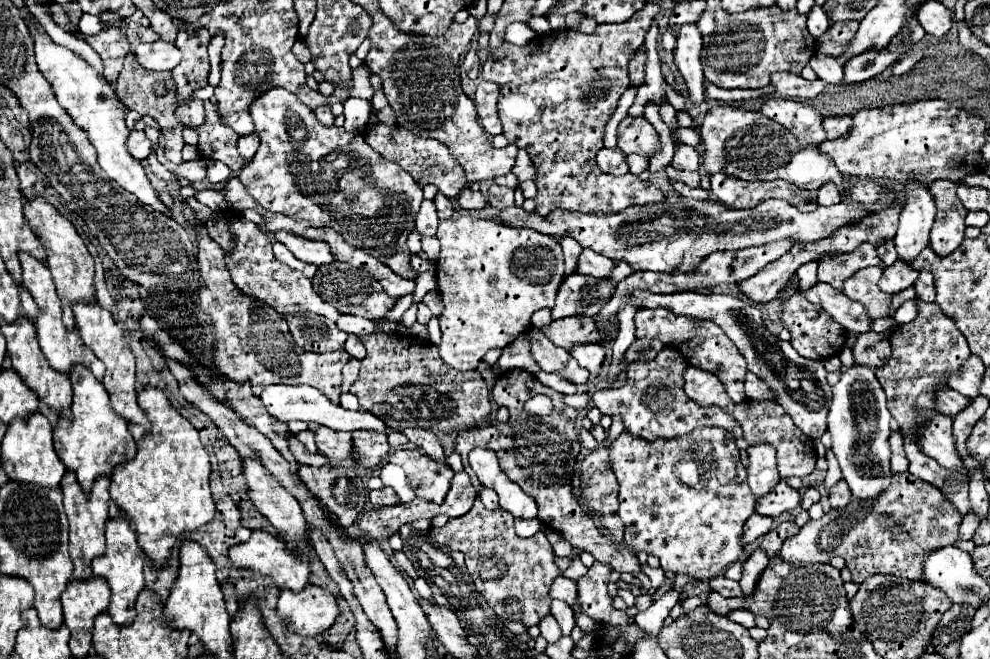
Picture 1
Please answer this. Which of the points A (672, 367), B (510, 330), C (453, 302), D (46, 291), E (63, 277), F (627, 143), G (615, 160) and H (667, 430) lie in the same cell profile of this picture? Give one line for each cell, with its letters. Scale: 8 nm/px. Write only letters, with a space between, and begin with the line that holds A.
A H
B C
D
E
F
G

